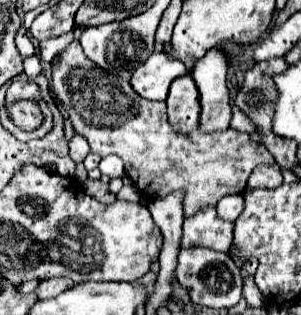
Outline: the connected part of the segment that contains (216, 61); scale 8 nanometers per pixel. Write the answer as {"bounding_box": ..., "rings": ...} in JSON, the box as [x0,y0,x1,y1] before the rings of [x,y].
{"bounding_box":[192,46,232,132],"rings":[[[218,46],[208,50],[192,70],[192,78],[196,80],[200,90],[202,132],[226,130],[230,124],[232,112],[226,88],[226,72],[228,72],[228,56]]]}

